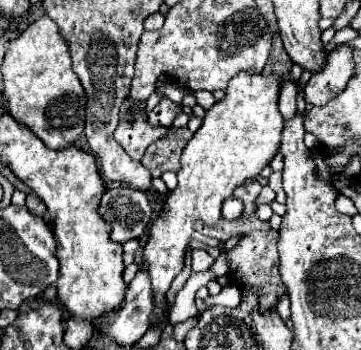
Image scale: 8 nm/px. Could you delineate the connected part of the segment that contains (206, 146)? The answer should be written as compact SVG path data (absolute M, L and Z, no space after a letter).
M261 73L235 75L225 91L225 99L205 113L203 125L183 149L181 169L177 171L179 185L167 195L159 215L151 221L149 239L141 257L151 277L151 297L155 299L151 325L159 325L167 315L167 291L185 265L185 251L195 233L195 223L203 221L207 227L215 227L221 219L223 201L239 185L255 181L279 151L285 121L277 109L279 83L279 77L265 77Z

